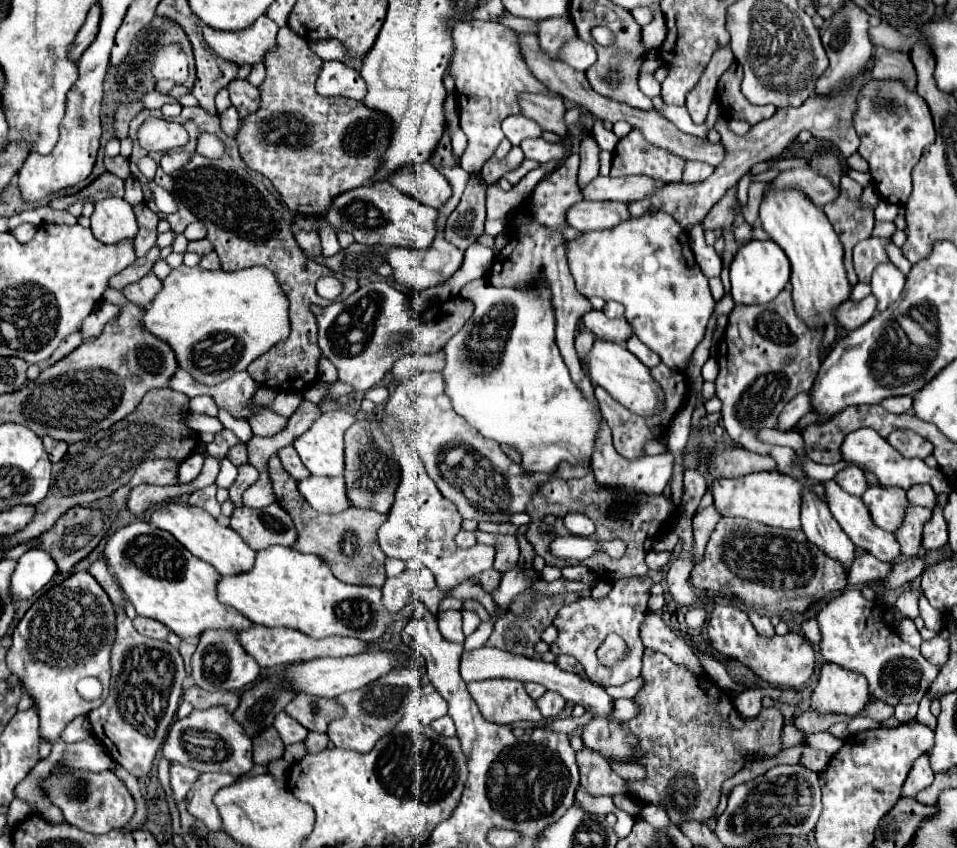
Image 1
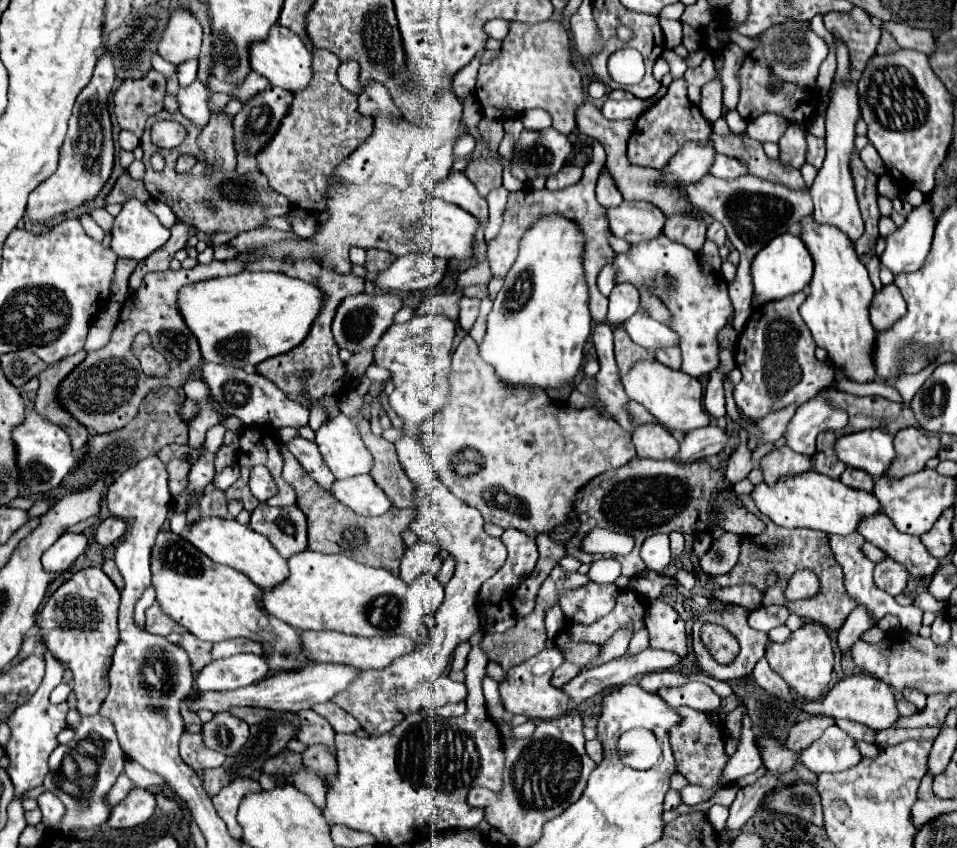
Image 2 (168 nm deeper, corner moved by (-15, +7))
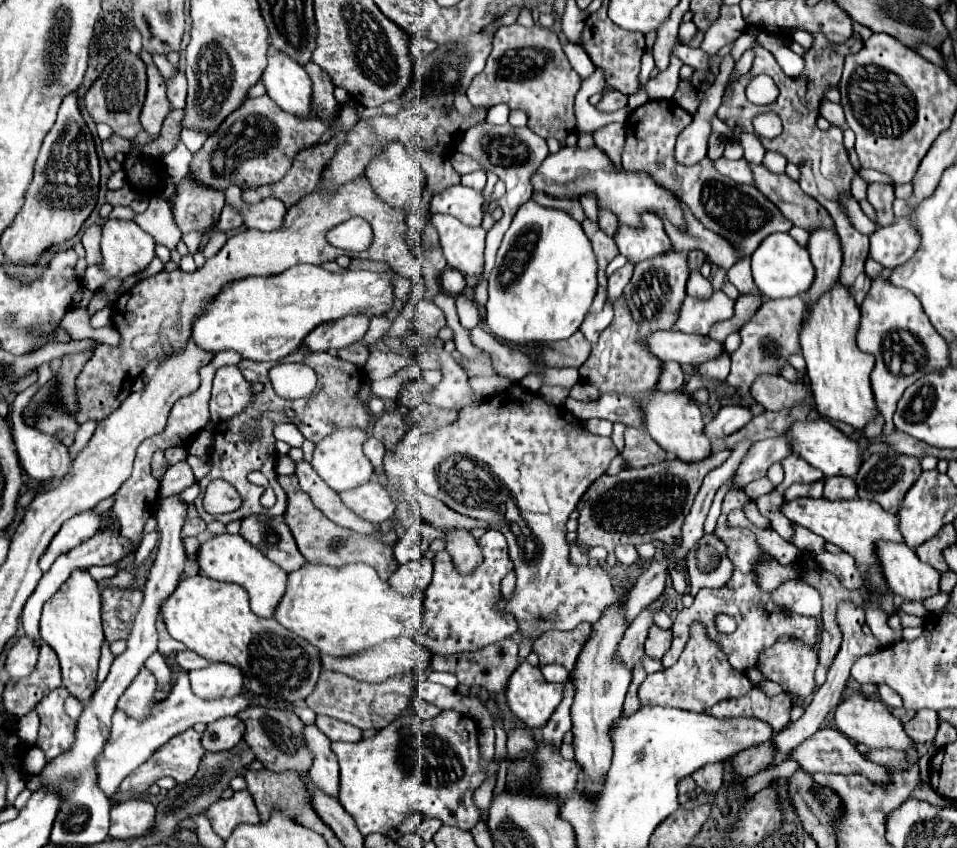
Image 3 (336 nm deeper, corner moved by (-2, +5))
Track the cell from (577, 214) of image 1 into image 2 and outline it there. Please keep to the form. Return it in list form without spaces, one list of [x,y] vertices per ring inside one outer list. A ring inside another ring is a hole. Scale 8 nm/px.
[[[622,202],[618,208],[608,210],[608,218],[610,218],[610,230],[618,238],[624,238],[630,244],[640,244],[658,238],[666,224],[666,216],[660,210],[656,210],[656,206],[652,206],[650,202]]]

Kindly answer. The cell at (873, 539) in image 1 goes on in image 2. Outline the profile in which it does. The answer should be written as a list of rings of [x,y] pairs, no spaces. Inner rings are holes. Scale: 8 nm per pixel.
[[[876,514],[860,526],[860,534],[878,546],[888,558],[902,564],[914,578],[932,578],[938,570],[938,560],[928,554],[920,538],[900,532],[886,514]]]

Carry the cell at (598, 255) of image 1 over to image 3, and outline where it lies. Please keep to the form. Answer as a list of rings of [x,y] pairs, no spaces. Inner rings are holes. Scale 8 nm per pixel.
[[[721,290],[713,292],[705,300],[685,296],[675,328],[681,332],[687,332],[687,334],[705,336],[715,322],[733,318],[733,306],[735,306],[735,300],[725,296]]]

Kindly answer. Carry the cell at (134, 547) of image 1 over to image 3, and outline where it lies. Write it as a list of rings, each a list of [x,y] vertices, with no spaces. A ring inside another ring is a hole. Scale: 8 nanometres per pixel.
[[[183,574],[177,588],[171,592],[171,596],[161,604],[161,616],[169,630],[169,634],[183,642],[189,650],[197,652],[203,658],[209,658],[213,662],[229,662],[243,670],[243,676],[247,682],[245,690],[249,690],[255,696],[269,696],[277,702],[303,702],[315,688],[321,662],[319,662],[319,650],[311,646],[301,636],[293,634],[291,630],[283,628],[273,618],[259,618],[251,612],[247,592],[237,584],[223,584],[219,580],[211,580],[203,574],[187,576]]]

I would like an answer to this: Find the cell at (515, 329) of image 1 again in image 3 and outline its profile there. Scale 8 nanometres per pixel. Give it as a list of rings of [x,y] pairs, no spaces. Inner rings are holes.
[[[525,202],[497,250],[497,262],[489,276],[489,300],[485,304],[485,324],[495,338],[531,350],[541,342],[557,342],[579,330],[597,290],[597,262],[591,242],[581,224],[563,210],[543,208],[537,202]]]

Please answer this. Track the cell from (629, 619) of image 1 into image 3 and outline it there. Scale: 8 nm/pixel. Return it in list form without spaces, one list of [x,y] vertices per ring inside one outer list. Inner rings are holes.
[[[523,662],[509,676],[507,686],[505,686],[505,698],[507,698],[507,706],[521,722],[525,722],[531,728],[539,728],[549,720],[553,710],[559,706],[559,702],[563,698],[563,684],[547,682],[543,678],[539,666],[531,666],[529,662]]]

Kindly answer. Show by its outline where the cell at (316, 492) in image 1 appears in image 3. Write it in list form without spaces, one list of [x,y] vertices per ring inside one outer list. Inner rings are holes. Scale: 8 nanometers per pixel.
[[[369,480],[359,488],[351,488],[347,492],[339,492],[343,504],[351,508],[359,518],[377,524],[389,520],[395,514],[395,502],[391,500],[387,488],[377,480]]]

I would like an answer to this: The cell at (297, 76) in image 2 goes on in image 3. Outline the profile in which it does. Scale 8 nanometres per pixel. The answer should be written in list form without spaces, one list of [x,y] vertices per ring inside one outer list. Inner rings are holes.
[[[273,52],[261,76],[267,96],[275,100],[285,112],[307,118],[311,106],[311,80],[303,66],[285,52]]]

